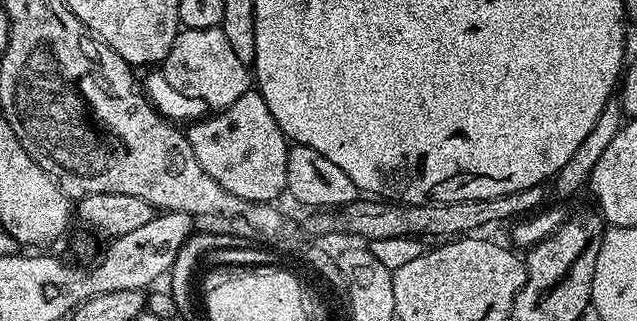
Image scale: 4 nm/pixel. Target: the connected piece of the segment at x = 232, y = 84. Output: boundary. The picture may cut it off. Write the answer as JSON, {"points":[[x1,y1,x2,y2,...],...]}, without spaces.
{"points":[[222,27,213,29,183,29,175,36,167,58,161,64,167,83,179,95,187,99,200,99,211,109,233,105,237,97,252,90,253,75,248,64,237,61]]}

